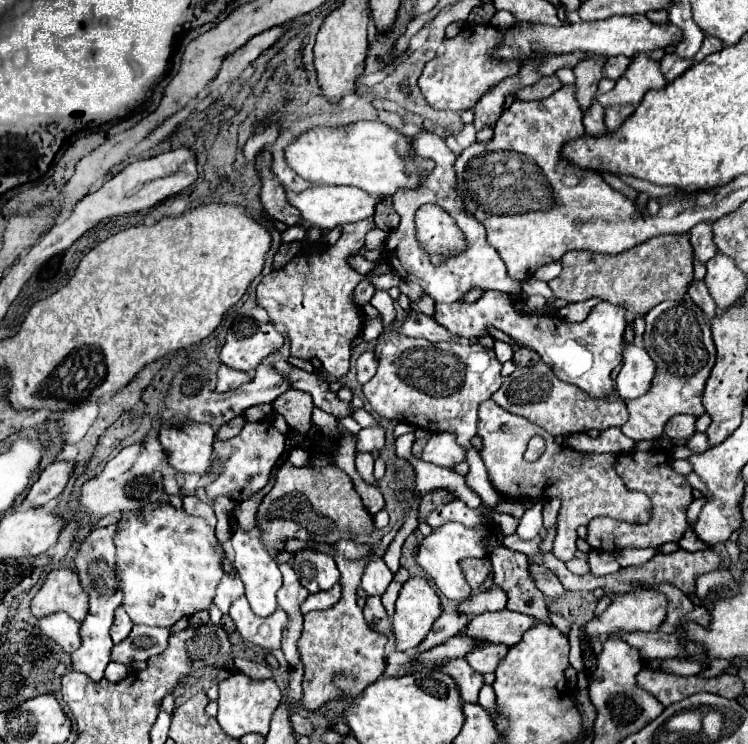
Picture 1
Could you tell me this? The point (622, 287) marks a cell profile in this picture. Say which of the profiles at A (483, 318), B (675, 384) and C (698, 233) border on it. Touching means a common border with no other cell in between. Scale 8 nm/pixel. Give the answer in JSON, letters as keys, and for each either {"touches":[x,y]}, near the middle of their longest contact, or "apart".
{"A":{"touches":[618,306]},"B":{"touches":[664,301]},"C":{"touches":[691,246]}}

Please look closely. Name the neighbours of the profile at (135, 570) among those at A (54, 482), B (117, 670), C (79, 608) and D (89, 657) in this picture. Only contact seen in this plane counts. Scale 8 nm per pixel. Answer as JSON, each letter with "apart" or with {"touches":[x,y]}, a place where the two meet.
{"A":"apart","B":"apart","C":"apart","D":{"touches":[115,564]}}

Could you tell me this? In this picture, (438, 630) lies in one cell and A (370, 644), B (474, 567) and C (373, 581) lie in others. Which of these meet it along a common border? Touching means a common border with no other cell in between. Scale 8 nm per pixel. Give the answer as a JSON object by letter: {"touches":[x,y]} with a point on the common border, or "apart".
{"A":"apart","B":"apart","C":"apart"}

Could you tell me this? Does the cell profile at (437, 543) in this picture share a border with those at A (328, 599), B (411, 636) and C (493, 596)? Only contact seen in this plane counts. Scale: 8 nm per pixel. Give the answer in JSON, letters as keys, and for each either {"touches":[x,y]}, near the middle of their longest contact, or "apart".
{"A":"apart","B":{"touches":[432,585]},"C":{"touches":[464,599]}}

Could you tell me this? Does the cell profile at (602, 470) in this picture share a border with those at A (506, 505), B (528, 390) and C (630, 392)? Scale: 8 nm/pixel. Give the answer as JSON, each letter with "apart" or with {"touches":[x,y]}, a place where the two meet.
{"A":{"touches":[511,499]},"B":{"touches":[522,417]},"C":"apart"}

